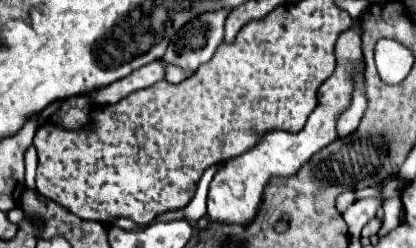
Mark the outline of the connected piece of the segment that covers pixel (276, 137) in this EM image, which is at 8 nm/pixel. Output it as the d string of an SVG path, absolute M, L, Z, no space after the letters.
M353 19L351 27L345 29L345 33L339 35L337 45L337 69L335 73L319 87L319 105L307 119L307 125L299 133L287 133L287 131L271 131L265 137L261 137L259 145L255 149L249 149L239 157L239 163L223 163L219 165L211 185L209 185L209 197L207 197L207 213L199 219L199 229L209 229L213 221L217 223L237 223L237 225L249 225L253 217L257 217L257 209L263 199L265 185L273 177L293 177L299 173L301 165L313 157L313 153L321 151L323 147L333 143L337 138L335 121L341 109L349 105L353 81L351 73L361 55L361 19Z

